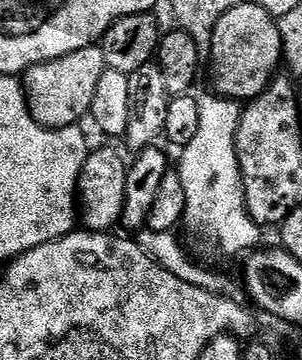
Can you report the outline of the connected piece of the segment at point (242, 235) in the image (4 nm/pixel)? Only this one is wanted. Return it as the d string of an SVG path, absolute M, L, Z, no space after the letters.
M210 91L203 97L199 96L197 102L200 123L196 126L192 143L181 150L182 158L176 165L186 200L185 228L190 228L191 235L199 237L208 248L226 257L257 250L263 230L246 211L242 198L242 176L234 150L234 136L242 118L243 106Z

